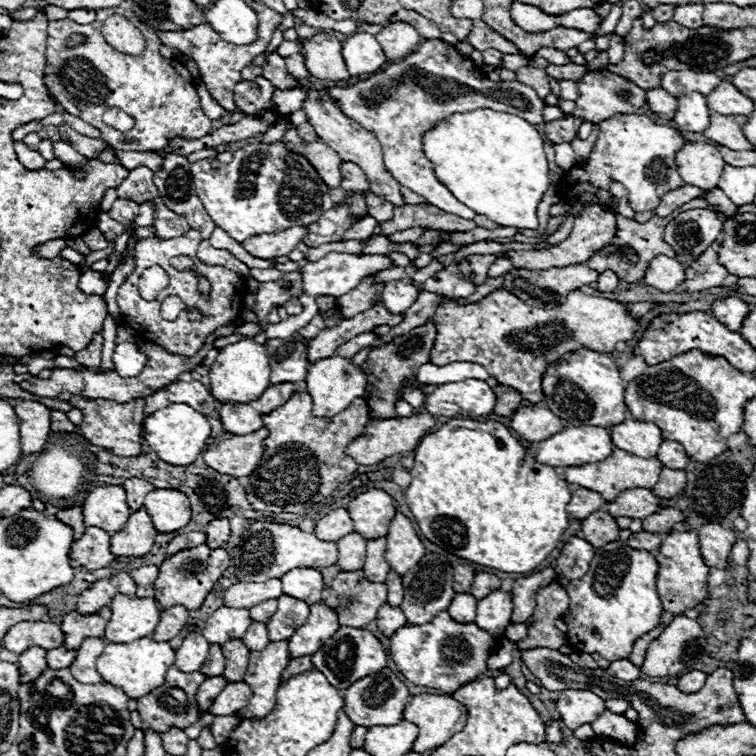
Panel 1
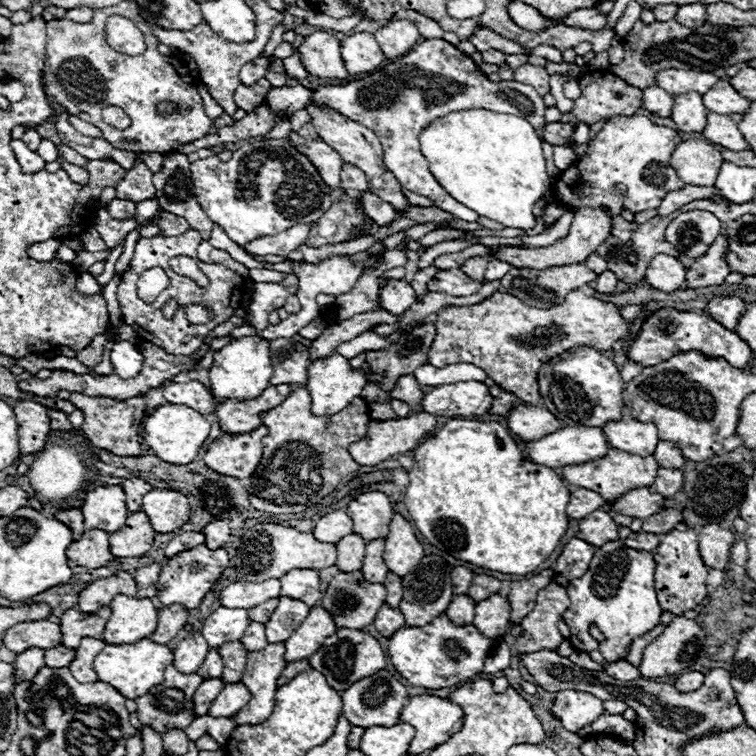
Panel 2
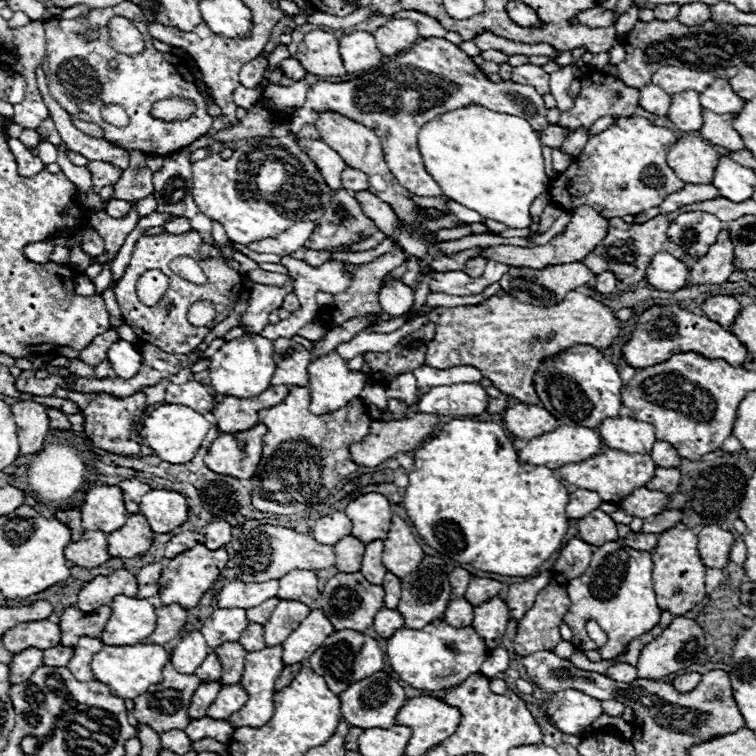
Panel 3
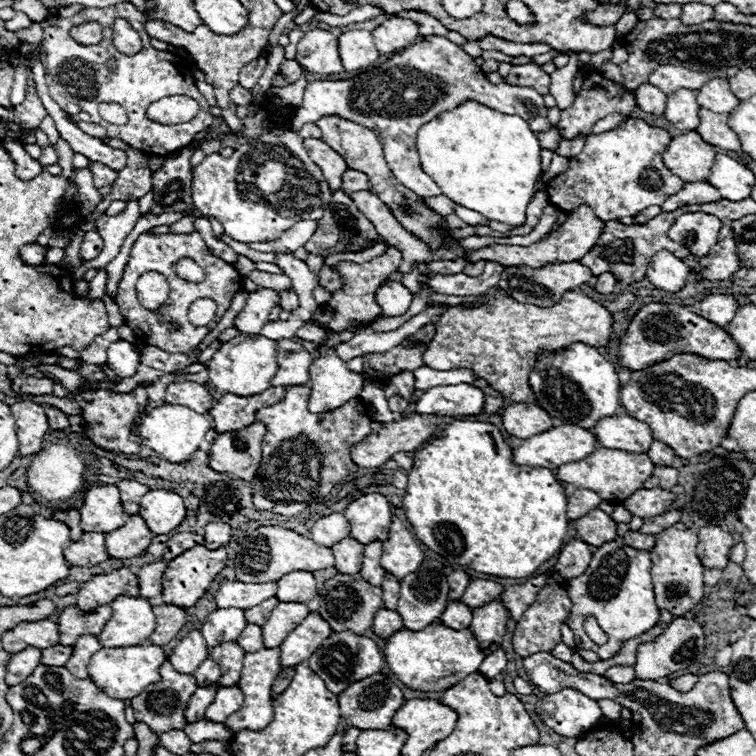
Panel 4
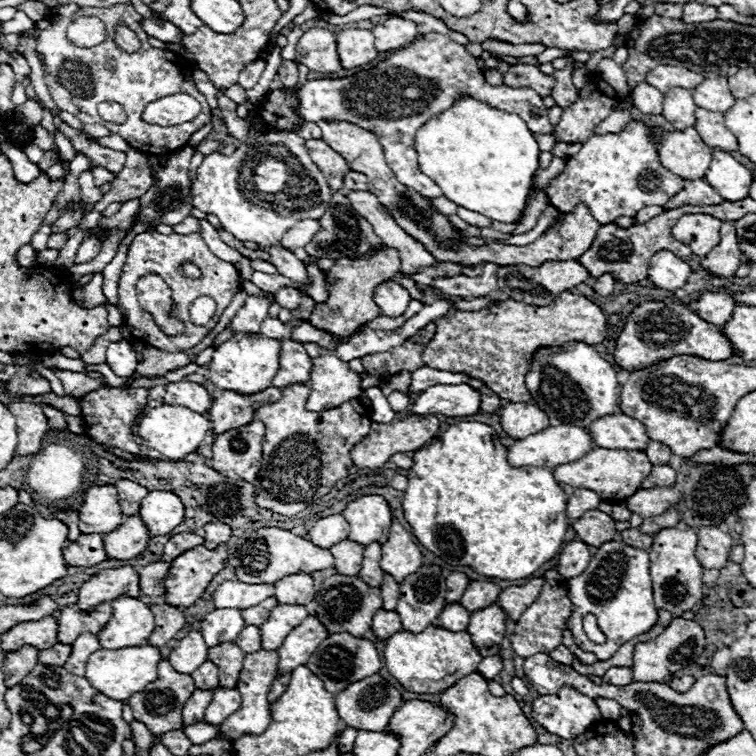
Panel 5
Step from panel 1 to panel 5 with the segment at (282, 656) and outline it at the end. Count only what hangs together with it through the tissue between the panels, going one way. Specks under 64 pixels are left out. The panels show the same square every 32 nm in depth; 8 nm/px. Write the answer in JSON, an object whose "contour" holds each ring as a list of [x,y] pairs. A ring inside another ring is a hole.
{"contour":[[[258,650],[258,652],[246,654],[244,666],[242,666],[242,672],[240,672],[240,678],[238,678],[238,684],[236,684],[236,688],[242,696],[242,704],[236,710],[236,714],[232,714],[232,718],[228,718],[228,722],[218,726],[218,734],[226,742],[236,742],[242,734],[254,734],[254,736],[264,734],[264,730],[270,722],[270,704],[276,702],[276,698],[280,698],[280,694],[286,690],[286,686],[290,682],[290,674],[284,674],[284,676],[276,678],[276,666],[278,666],[278,652],[276,650],[274,652]],[[268,690],[270,690],[270,694],[268,694]]]}

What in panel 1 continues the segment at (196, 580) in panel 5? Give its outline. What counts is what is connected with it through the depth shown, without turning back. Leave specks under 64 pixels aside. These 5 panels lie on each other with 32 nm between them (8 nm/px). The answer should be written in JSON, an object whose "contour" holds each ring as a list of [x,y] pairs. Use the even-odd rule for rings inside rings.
{"contour":[[[200,544],[196,548],[178,552],[170,558],[166,558],[160,564],[160,574],[156,580],[156,600],[162,604],[162,608],[170,608],[172,604],[180,604],[188,610],[196,610],[202,606],[206,594],[212,590],[216,580],[222,576],[222,572],[228,568],[228,552],[222,548],[208,548],[206,544]]]}

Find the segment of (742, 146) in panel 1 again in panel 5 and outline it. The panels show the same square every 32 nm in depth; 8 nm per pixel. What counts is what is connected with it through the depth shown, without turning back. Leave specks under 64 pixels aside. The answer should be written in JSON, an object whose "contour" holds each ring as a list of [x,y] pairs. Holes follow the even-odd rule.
{"contour":[[[696,110],[696,132],[700,134],[702,142],[710,148],[722,148],[734,152],[738,142],[730,130],[724,126],[724,116],[720,112],[710,110]]]}

